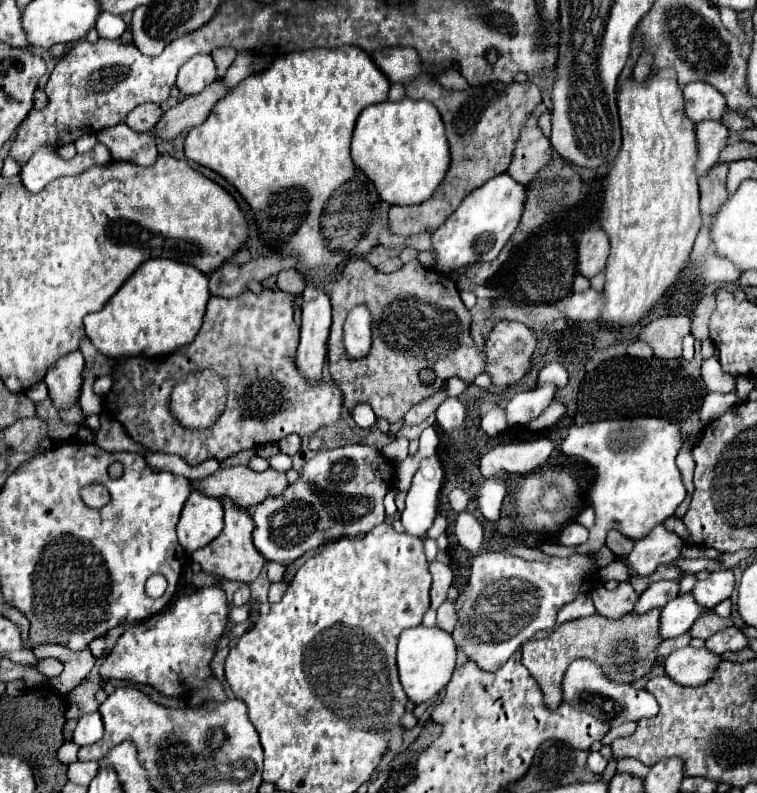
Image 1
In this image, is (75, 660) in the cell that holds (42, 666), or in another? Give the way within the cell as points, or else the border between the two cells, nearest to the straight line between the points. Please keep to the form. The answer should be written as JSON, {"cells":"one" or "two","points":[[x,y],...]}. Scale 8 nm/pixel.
{"cells":"two","points":[[36,658],[56,657],[63,662],[63,672],[52,682]]}

